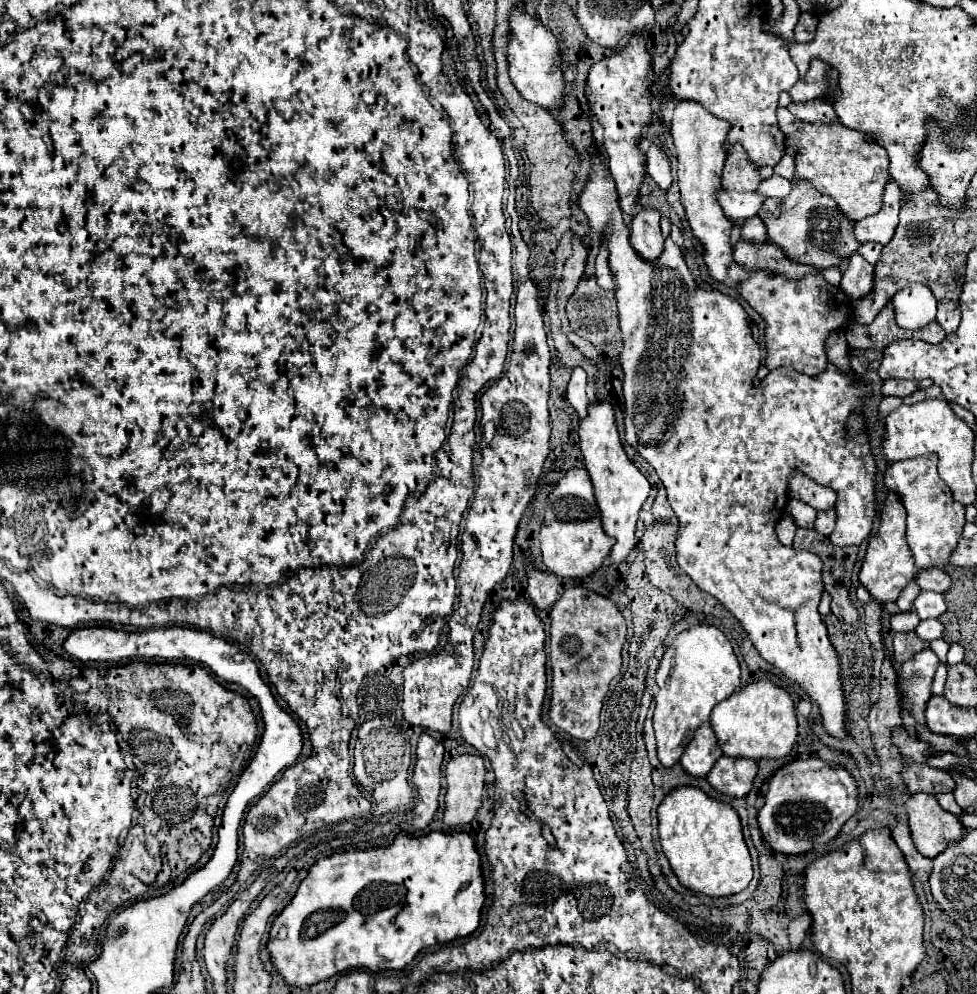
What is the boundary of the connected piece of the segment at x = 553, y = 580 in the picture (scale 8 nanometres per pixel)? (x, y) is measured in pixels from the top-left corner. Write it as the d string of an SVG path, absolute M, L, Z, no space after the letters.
M529 569L527 581L529 581L529 597L537 609L549 609L557 601L557 589L559 579L553 573L545 573L547 569Z

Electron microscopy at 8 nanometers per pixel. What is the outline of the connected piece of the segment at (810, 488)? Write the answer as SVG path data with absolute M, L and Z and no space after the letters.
M797 473L795 479L791 479L789 495L811 505L813 509L831 509L835 505L835 491L817 485L813 479L803 477L803 473Z

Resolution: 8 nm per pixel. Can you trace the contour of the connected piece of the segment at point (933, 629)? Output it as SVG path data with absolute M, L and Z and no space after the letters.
M925 619L919 623L919 627L915 629L915 633L925 639L925 641L933 641L939 639L943 633L943 625L939 623L939 619Z

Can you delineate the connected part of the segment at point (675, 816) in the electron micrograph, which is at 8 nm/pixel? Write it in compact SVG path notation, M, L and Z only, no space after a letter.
M677 787L659 805L659 837L661 847L679 877L679 881L701 895L723 897L743 891L751 877L751 857L741 833L737 811L717 801L697 787Z

